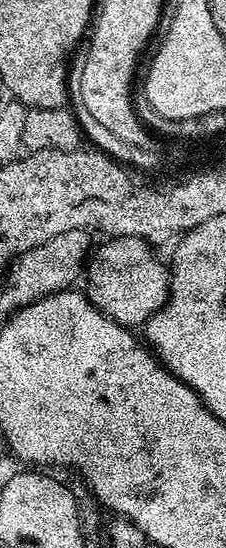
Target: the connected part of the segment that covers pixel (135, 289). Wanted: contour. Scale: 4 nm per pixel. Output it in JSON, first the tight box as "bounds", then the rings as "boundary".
{"bounds":[86,237,169,326],"boundary":[[[114,237],[105,242],[91,254],[86,265],[88,301],[119,325],[143,326],[168,302],[169,266],[156,258],[153,246],[137,237]]]}

